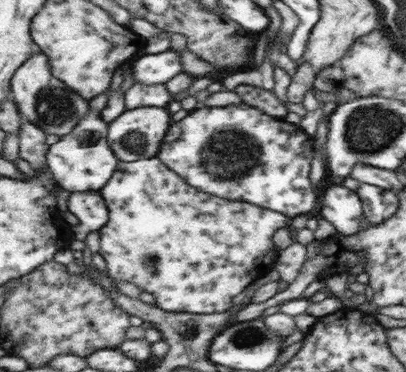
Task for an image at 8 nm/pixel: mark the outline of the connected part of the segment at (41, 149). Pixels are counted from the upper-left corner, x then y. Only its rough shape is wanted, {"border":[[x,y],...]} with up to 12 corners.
{"border":[[25,121],[19,156],[33,169],[48,167],[47,133]]}

